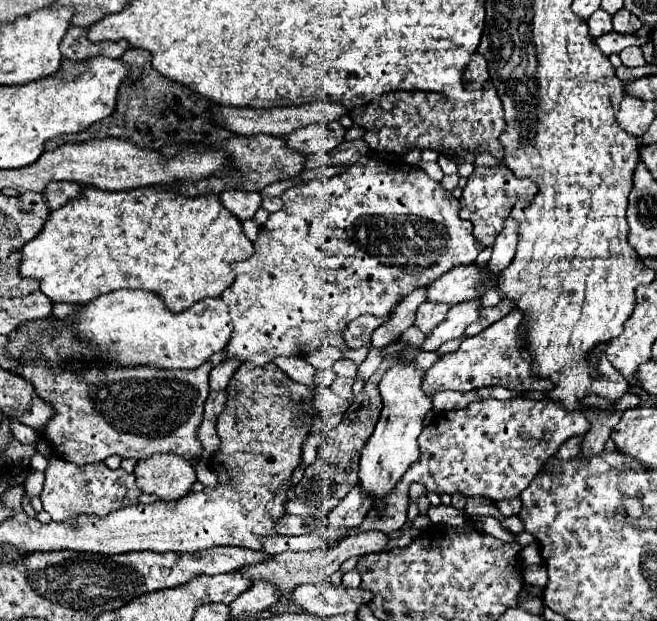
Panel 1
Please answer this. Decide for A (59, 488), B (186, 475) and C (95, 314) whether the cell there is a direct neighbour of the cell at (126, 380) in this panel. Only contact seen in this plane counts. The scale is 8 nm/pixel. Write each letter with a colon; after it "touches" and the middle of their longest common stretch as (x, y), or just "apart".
A: touches (77, 463)
B: touches (166, 452)
C: touches (164, 368)

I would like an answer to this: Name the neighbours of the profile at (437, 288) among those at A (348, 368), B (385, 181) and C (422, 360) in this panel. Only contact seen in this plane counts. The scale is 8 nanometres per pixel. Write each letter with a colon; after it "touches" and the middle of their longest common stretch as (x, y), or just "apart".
A: apart
B: touches (450, 270)
C: apart

